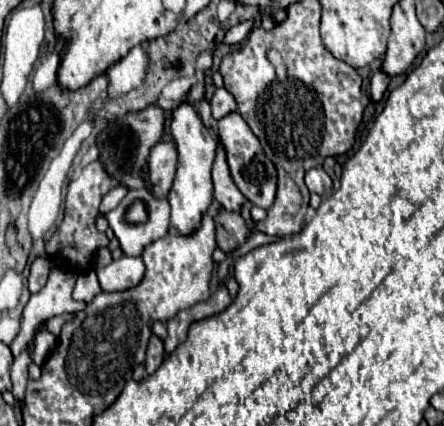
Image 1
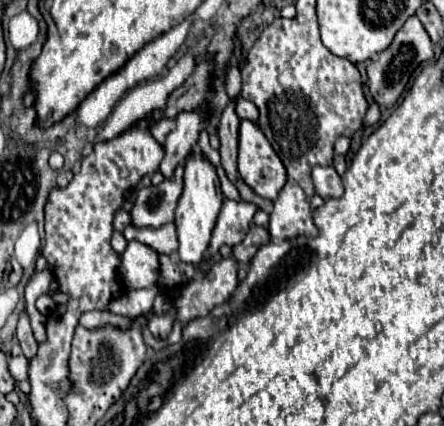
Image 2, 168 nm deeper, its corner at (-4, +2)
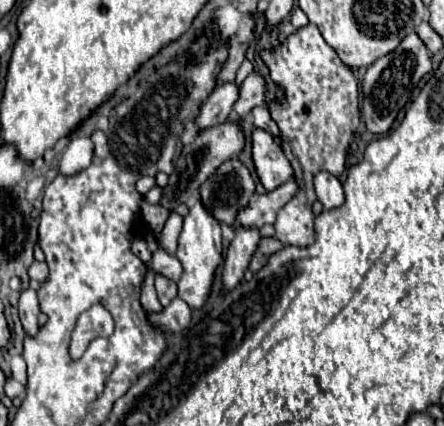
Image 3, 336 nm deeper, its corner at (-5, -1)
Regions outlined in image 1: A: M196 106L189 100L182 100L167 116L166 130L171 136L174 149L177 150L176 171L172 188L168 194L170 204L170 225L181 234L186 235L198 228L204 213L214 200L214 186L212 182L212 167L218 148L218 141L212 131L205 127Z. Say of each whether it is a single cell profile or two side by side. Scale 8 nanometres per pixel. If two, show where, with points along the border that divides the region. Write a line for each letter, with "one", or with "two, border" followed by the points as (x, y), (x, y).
A: one

